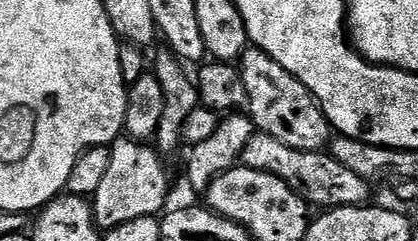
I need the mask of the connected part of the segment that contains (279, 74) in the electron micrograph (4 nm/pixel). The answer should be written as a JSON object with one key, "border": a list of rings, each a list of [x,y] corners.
{"border":[[[250,46],[240,57],[240,67],[243,83],[246,84],[248,115],[261,133],[272,135],[299,150],[323,151],[331,143],[334,131],[316,98],[268,53]]]}

